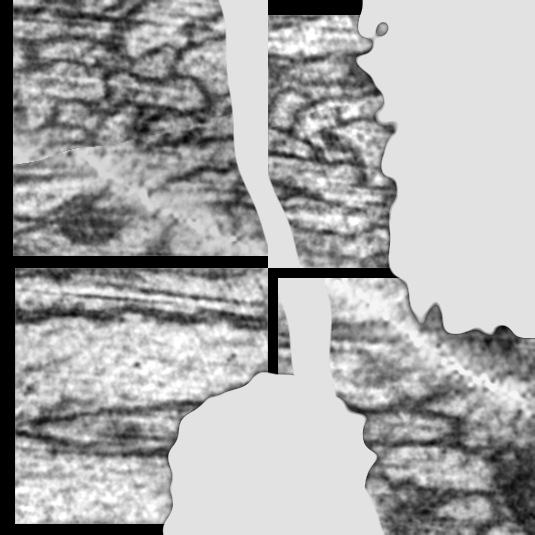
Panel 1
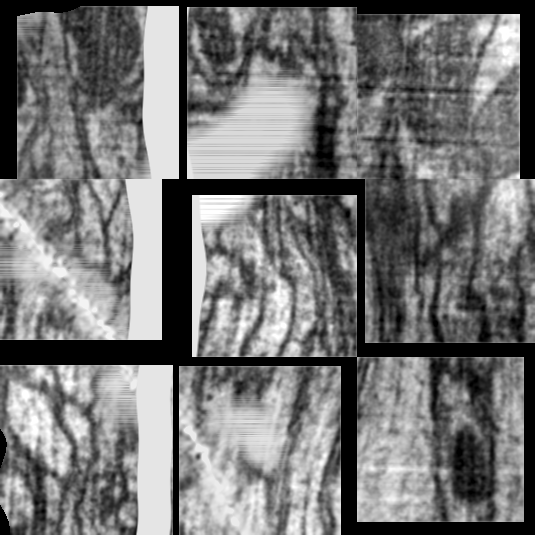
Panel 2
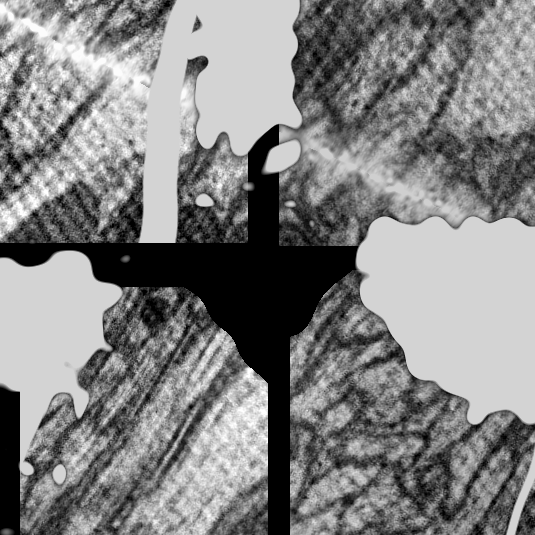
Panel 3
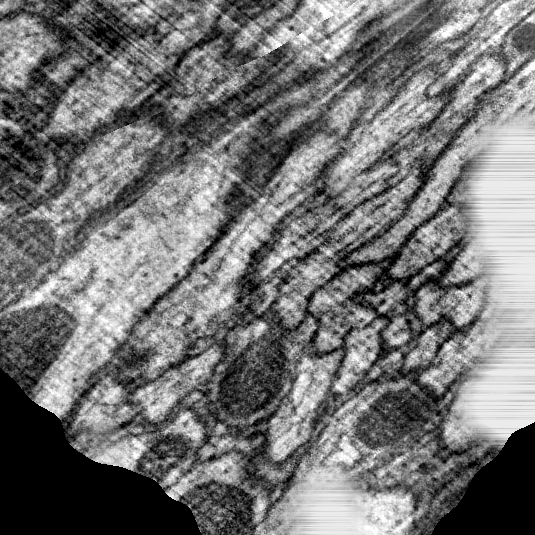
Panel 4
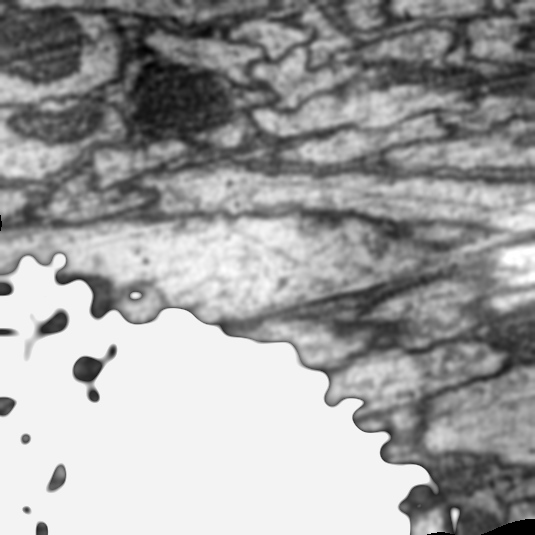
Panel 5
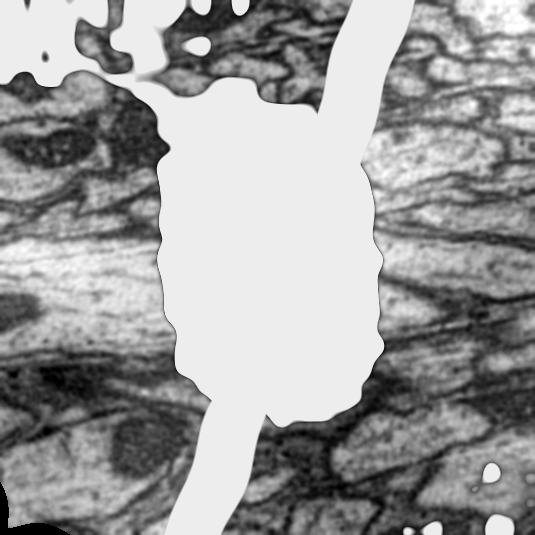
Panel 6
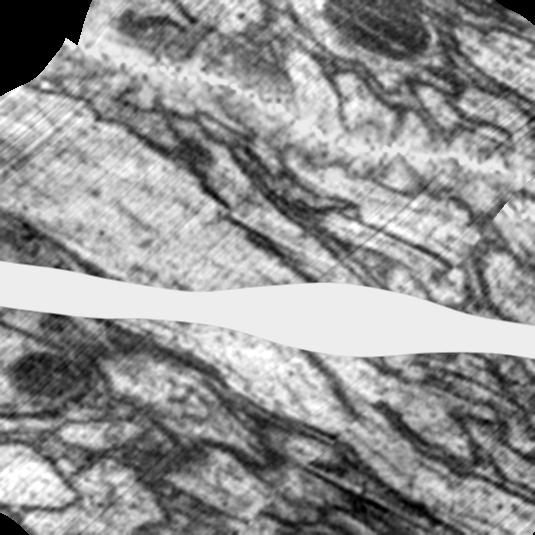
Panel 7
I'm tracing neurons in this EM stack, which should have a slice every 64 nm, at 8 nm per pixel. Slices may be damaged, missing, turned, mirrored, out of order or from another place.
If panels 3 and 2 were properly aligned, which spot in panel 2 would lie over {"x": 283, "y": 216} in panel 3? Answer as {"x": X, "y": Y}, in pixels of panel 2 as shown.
{"x": 477, "y": 173}

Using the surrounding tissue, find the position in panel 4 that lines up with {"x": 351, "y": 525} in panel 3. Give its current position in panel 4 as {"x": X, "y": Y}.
{"x": 313, "y": 353}

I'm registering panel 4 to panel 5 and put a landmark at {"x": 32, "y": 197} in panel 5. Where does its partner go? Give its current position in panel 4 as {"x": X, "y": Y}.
{"x": 90, "y": 434}

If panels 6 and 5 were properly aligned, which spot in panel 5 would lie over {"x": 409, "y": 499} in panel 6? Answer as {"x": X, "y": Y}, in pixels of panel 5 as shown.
{"x": 426, "y": 436}

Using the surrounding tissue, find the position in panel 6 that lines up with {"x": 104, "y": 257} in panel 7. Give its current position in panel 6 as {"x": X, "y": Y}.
{"x": 141, "y": 342}

